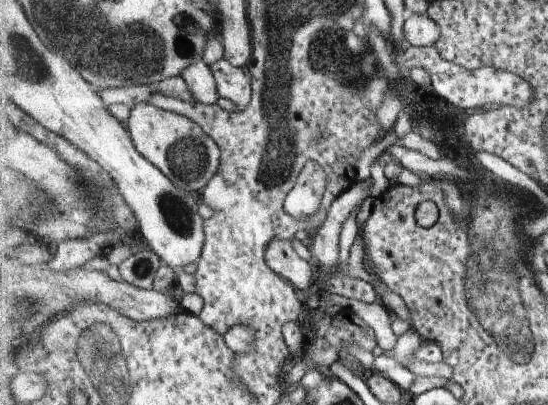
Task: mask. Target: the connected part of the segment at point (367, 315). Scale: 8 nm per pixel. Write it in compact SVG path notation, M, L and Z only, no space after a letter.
M321 292L321 313L326 313L330 305L337 304L342 311L358 314L373 330L377 337L377 345L384 351L393 350L397 344L397 335L392 329L392 312L380 300L366 303L357 299L350 299L332 292Z

